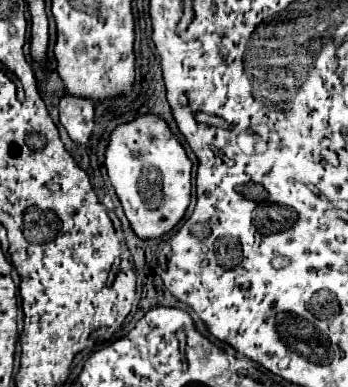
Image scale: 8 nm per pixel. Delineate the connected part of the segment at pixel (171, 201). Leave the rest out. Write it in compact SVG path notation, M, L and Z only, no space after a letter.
M139 115L131 123L115 127L105 149L105 167L125 215L141 239L165 235L185 215L191 199L193 165L177 135L159 115Z

